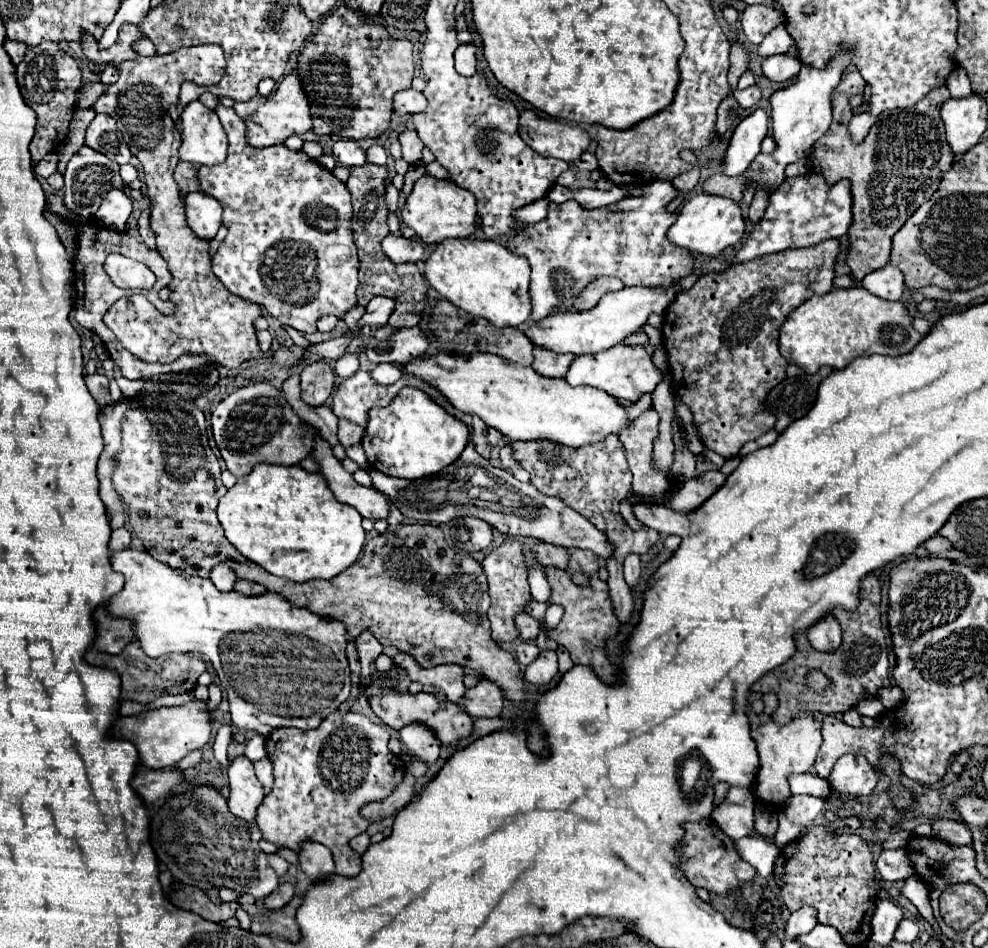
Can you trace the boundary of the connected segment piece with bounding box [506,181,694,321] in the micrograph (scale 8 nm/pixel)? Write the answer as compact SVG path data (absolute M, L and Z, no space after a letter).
M652 181L644 185L644 193L640 197L624 197L618 203L600 209L584 209L576 201L566 201L562 205L548 203L548 215L544 221L534 225L526 225L516 235L508 239L508 249L514 253L524 255L530 261L532 275L530 275L530 299L532 299L532 321L540 321L552 313L570 311L574 299L580 291L596 277L610 275L622 279L626 287L644 285L644 287L668 287L694 269L694 257L690 251L676 247L668 241L666 233L676 221L676 213L670 213L666 207L676 197L676 189L670 181Z

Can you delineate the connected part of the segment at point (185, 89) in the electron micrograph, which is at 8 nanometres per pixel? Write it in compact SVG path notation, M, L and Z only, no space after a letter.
M184 81L182 89L180 89L180 105L188 105L190 101L198 99L204 91L206 91L206 87L196 87L192 81Z

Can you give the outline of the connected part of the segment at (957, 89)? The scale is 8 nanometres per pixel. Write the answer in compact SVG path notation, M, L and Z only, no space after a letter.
M950 75L946 85L948 85L952 97L968 97L968 95L972 93L972 89L970 89L970 81L968 81L968 75L966 75L966 83L952 83L952 75Z

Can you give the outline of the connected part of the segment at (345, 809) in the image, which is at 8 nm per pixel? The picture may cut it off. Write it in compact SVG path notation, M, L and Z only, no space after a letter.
M334 711L318 729L276 729L266 739L266 751L274 763L274 787L258 807L258 827L266 841L296 851L304 841L326 845L336 863L336 873L356 877L360 873L360 855L350 849L350 839L366 831L370 821L360 817L360 809L372 801L384 801L394 787L404 779L404 761L388 749L390 731L386 725L376 725L368 717L354 711Z

